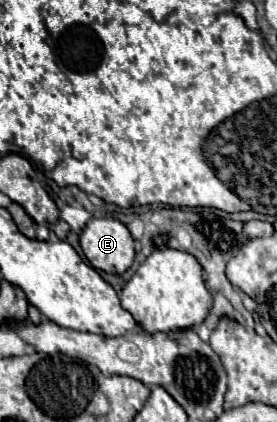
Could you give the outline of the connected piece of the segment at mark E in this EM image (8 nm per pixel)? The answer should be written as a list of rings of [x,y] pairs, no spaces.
[[[91,218],[81,232],[81,248],[93,268],[123,274],[135,258],[135,240],[115,218]]]

